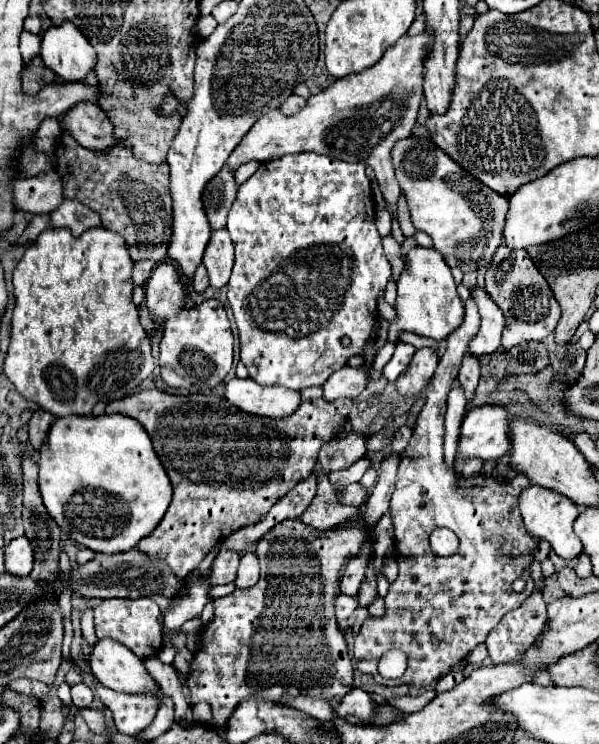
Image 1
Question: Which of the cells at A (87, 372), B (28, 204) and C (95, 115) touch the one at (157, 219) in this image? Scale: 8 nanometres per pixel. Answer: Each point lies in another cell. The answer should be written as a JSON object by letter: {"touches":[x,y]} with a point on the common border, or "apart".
{"A":{"touches":[123,241]},"B":{"touches":[61,181]},"C":{"touches":[87,147]}}

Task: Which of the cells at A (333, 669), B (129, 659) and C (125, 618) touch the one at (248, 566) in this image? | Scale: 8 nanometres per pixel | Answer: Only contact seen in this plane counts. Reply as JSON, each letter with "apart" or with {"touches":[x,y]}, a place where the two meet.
{"A":{"touches":[259,574]},"B":"apart","C":"apart"}

